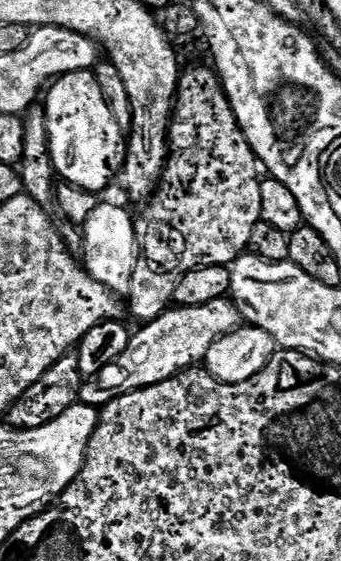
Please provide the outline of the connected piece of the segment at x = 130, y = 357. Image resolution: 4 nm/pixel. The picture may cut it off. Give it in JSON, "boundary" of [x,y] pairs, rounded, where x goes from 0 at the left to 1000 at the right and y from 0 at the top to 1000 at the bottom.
{"boundary":[[[669,529],[616,537],[616,544],[507,545],[460,569],[443,569],[440,574],[419,578],[408,585],[413,590],[399,590],[384,599],[370,626],[340,640],[340,645],[311,651],[282,670],[264,670],[238,681],[232,717],[302,729],[323,715],[370,701],[463,686],[534,661],[572,656],[595,649],[604,629],[616,629],[616,615],[628,615],[628,608],[663,601],[663,594],[695,590],[707,579],[701,551]]]}

